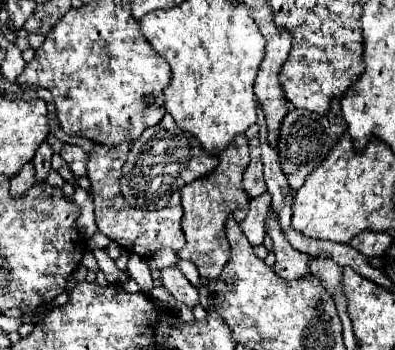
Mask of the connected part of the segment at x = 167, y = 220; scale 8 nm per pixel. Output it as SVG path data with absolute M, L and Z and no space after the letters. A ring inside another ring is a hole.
M96 145L94 153L90 153L88 159L88 179L94 189L94 213L96 213L96 225L100 233L104 233L108 239L118 243L120 247L128 249L130 253L138 253L140 257L150 257L162 247L170 247L174 251L182 249L186 239L180 227L182 219L182 205L180 205L180 191L176 191L170 197L170 205L160 211L146 211L146 209L132 209L126 205L126 201L120 195L120 173L122 165L128 157L130 145L118 145L118 147L106 147Z

